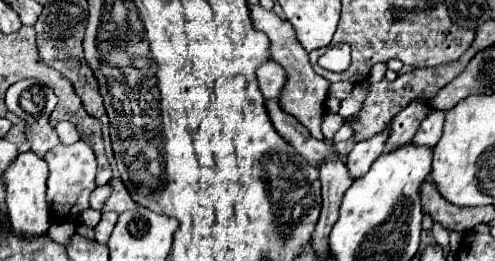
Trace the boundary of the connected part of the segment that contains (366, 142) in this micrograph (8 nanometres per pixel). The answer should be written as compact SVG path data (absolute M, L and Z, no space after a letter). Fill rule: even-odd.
M390 123L378 135L370 137L370 139L362 139L354 145L354 149L348 155L348 163L346 163L348 169L350 169L350 175L354 179L364 175L372 167L372 163L378 159L378 155L386 149L386 143L384 143L386 141L386 131L390 131Z

